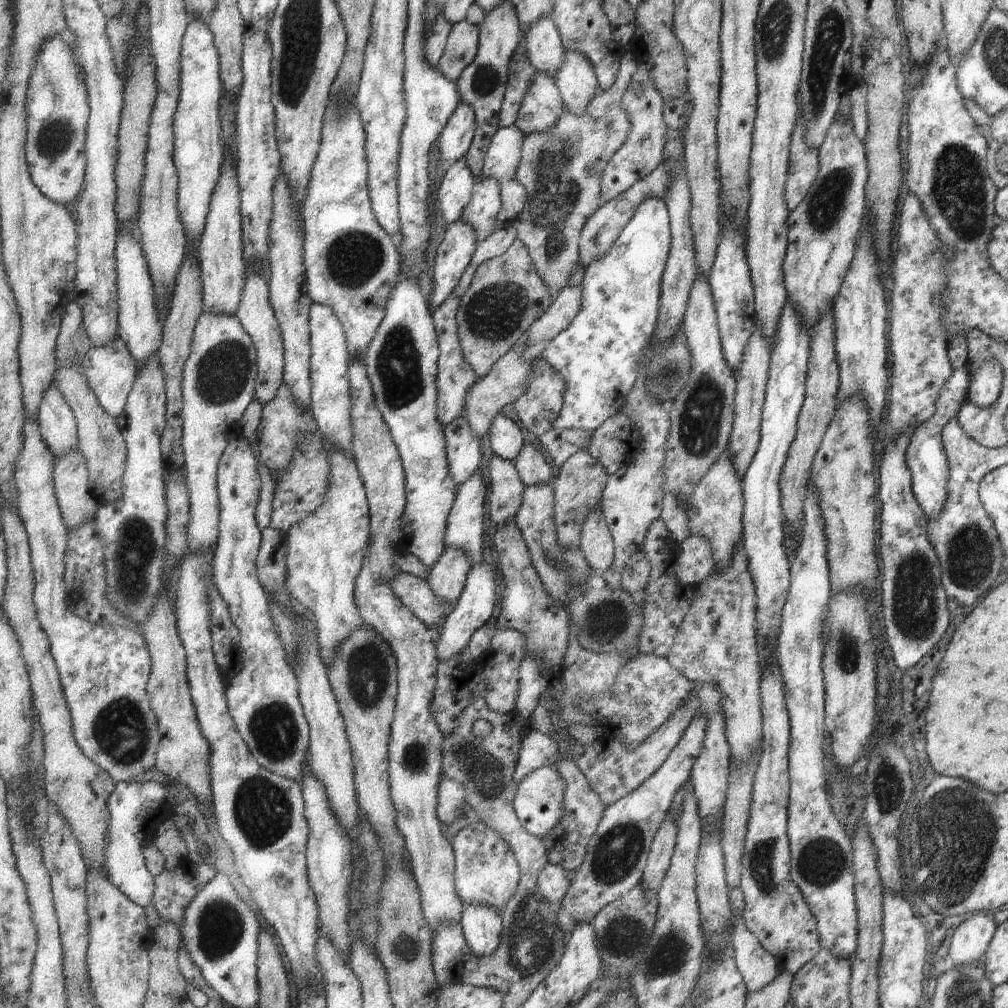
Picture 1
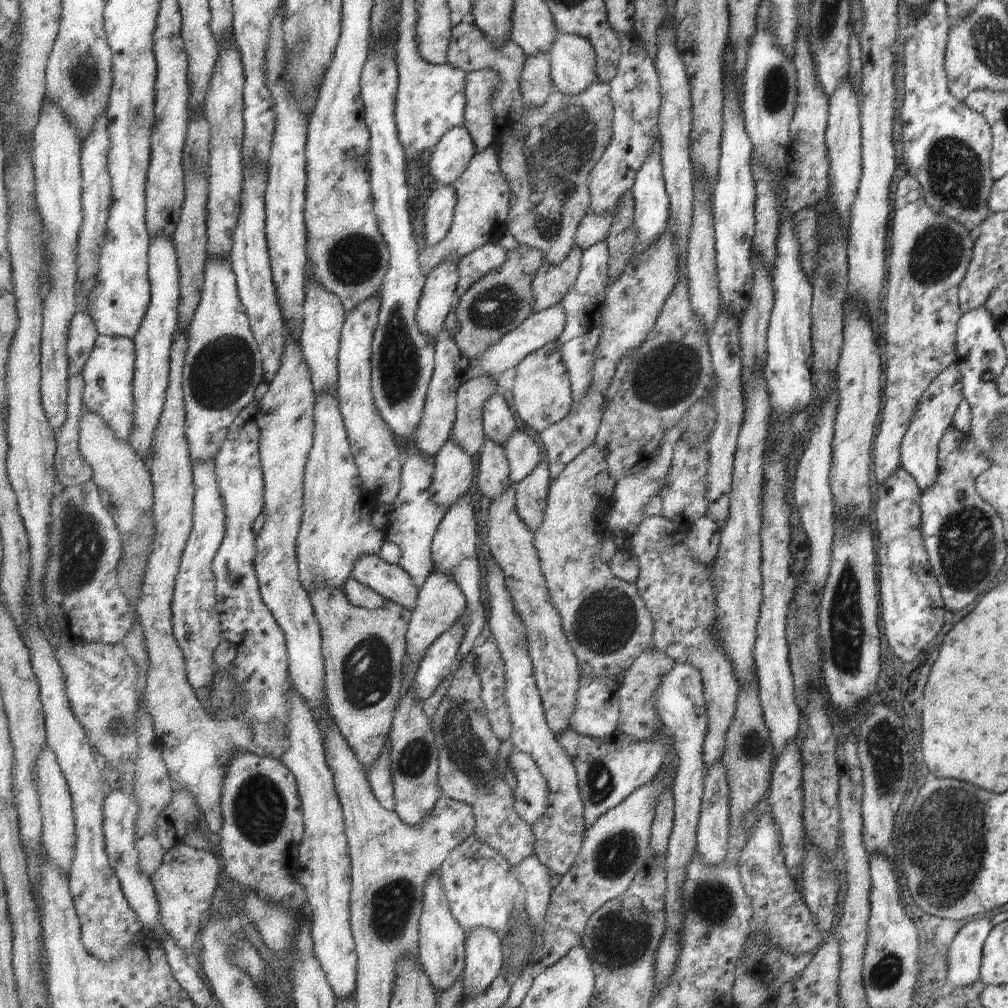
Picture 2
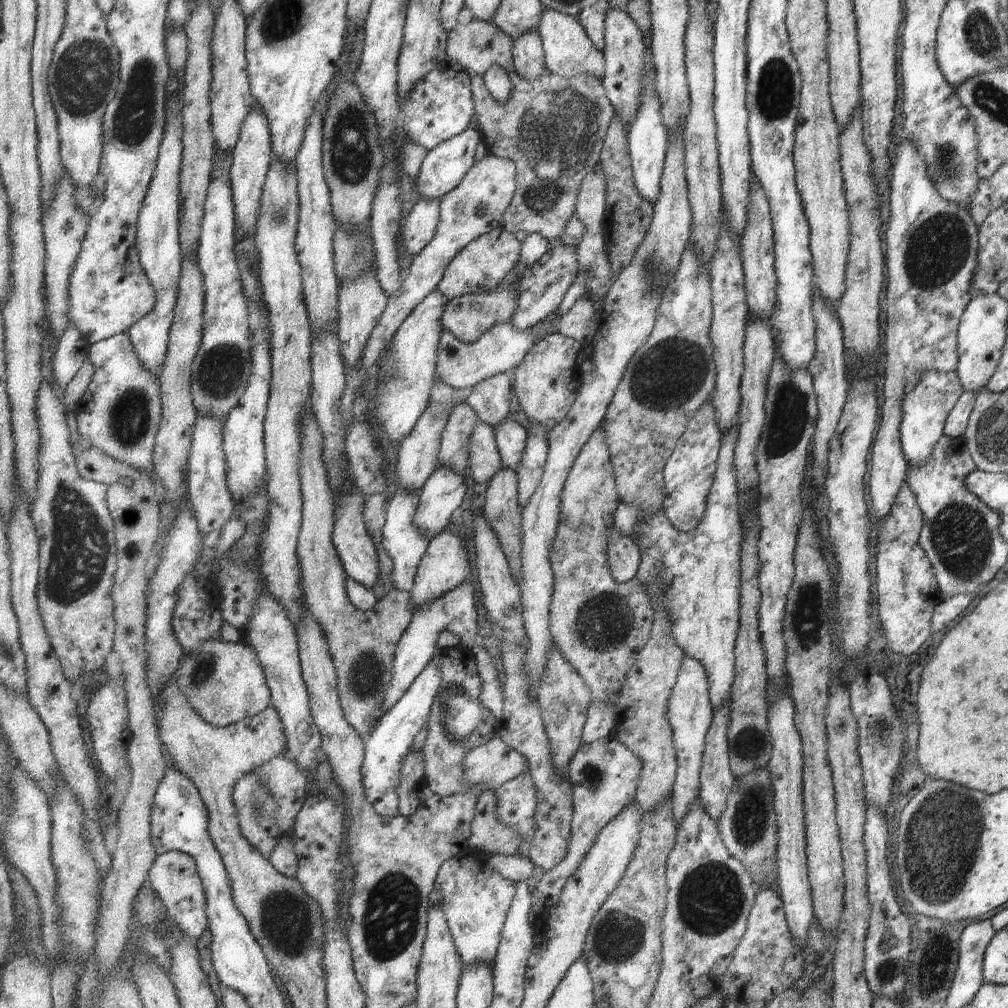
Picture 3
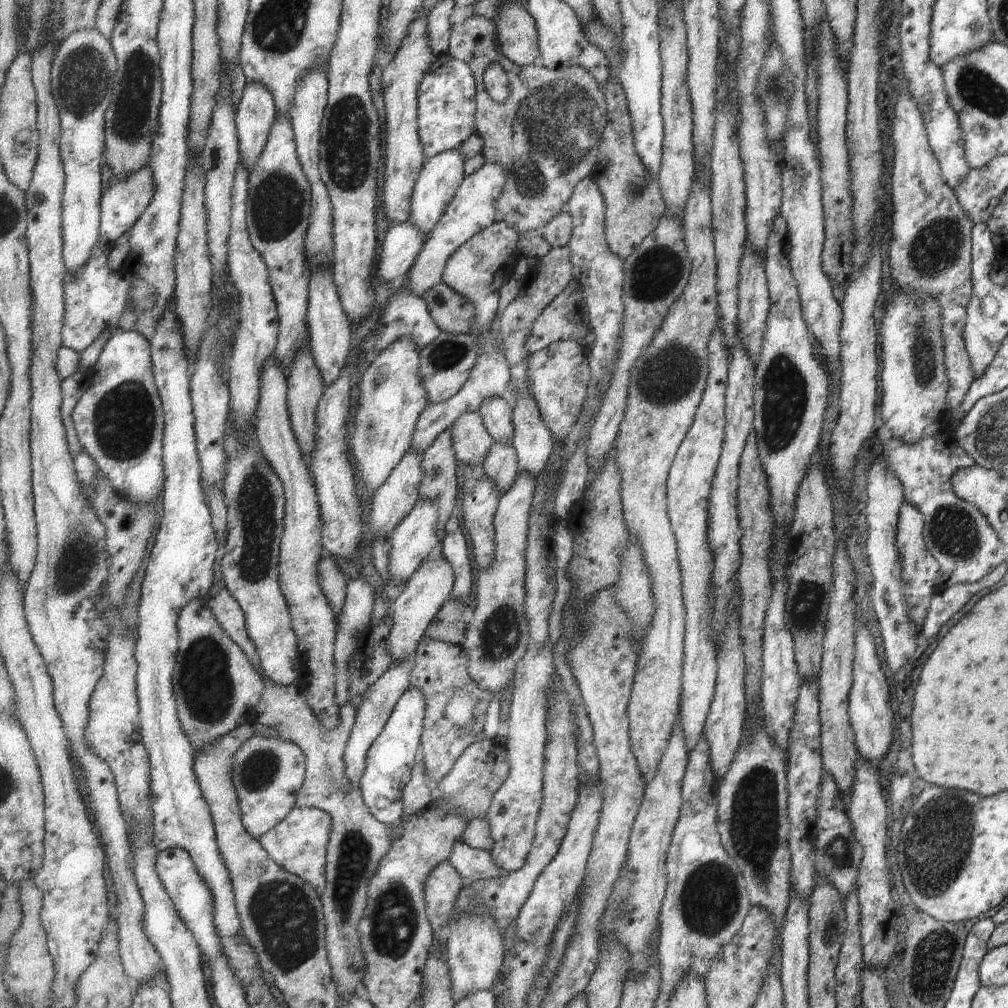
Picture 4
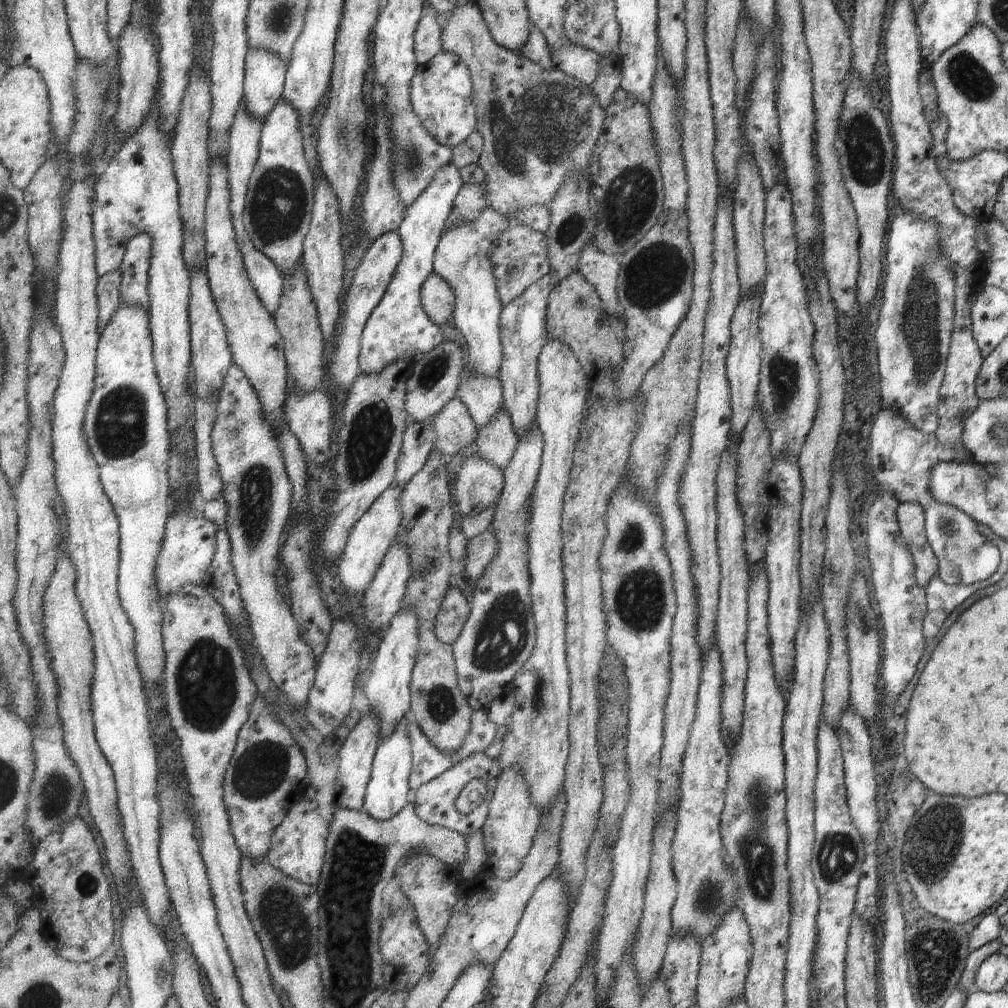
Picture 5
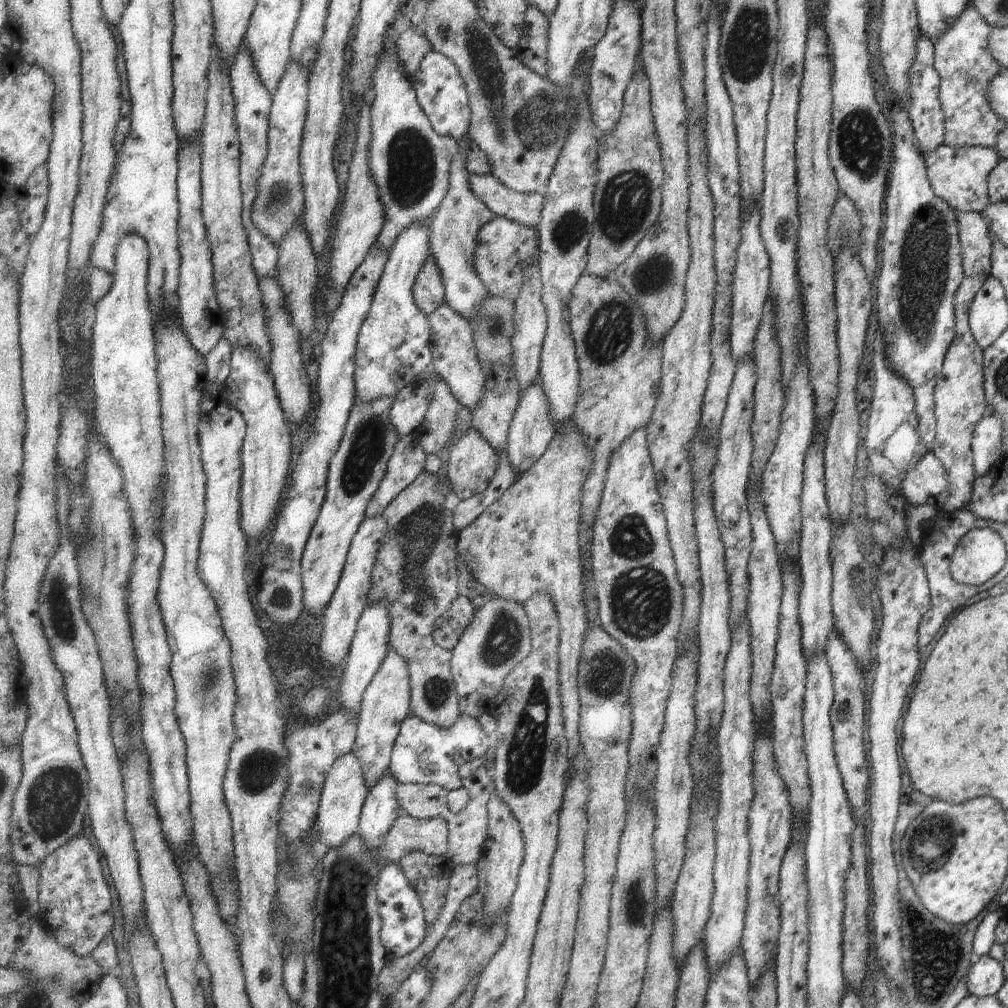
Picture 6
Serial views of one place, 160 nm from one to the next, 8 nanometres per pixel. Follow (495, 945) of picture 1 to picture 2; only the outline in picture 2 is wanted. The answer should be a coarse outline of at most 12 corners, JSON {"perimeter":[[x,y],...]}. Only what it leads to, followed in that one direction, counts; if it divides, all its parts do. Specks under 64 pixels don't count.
{"perimeter":[[466,935],[465,995],[488,990],[506,966],[502,935]]}

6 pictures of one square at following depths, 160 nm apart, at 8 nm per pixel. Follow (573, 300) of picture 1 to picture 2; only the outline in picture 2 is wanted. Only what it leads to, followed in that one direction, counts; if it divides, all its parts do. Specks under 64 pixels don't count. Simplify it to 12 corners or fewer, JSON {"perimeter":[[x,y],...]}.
{"perimeter":[[562,302],[531,314],[471,360],[469,374],[497,376],[563,334]]}

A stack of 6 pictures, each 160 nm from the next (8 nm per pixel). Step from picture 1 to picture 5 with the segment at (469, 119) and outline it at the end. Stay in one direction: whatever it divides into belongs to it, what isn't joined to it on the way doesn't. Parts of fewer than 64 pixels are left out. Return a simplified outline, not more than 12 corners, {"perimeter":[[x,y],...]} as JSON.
{"perimeter":[[446,164],[406,208],[404,242],[385,296],[367,321],[363,373],[420,361],[446,340],[425,312],[464,183]]}

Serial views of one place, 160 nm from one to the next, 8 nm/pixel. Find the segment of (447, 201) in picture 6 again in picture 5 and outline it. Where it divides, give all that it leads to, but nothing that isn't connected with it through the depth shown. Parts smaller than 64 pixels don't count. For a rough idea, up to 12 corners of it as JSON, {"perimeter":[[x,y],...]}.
{"perimeter":[[487,206],[447,226],[434,272],[456,294],[466,372],[504,362],[492,248],[512,224]]}

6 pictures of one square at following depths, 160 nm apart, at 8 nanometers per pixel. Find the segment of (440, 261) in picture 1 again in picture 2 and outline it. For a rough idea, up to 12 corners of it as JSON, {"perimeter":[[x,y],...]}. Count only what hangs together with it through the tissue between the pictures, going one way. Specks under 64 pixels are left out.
{"perimeter":[[450,254],[429,273],[417,311],[436,340],[457,300],[460,262]]}

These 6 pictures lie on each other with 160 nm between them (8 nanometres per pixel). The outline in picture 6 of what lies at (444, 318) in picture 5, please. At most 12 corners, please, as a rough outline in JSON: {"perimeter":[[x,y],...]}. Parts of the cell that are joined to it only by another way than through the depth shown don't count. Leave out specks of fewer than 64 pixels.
{"perimeter":[[433,255],[417,276],[414,297],[426,315],[447,303],[444,276]]}

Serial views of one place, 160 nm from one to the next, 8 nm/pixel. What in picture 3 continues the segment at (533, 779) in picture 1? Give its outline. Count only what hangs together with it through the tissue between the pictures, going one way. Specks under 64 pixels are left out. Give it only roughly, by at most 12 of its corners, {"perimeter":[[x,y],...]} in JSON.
{"perimeter":[[498,734],[468,752],[467,786],[497,790],[530,772]]}

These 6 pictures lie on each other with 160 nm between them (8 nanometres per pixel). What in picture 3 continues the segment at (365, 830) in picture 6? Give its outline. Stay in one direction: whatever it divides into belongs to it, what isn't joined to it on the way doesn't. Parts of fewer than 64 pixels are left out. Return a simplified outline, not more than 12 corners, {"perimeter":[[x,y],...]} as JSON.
{"perimeter":[[431,661],[362,737],[368,799],[400,814],[402,766],[441,686]]}

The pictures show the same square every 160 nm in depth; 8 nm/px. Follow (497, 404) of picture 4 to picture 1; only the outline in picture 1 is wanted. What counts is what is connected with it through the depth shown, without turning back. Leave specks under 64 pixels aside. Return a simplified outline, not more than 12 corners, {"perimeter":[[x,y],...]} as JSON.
{"perimeter":[[531,444],[514,463],[527,489],[555,480]]}

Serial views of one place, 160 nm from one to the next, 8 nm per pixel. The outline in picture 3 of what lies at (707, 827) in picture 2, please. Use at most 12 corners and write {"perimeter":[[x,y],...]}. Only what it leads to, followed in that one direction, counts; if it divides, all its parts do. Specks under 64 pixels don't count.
{"perimeter":[[727,698],[708,732],[700,803],[717,824],[736,782],[728,765]]}

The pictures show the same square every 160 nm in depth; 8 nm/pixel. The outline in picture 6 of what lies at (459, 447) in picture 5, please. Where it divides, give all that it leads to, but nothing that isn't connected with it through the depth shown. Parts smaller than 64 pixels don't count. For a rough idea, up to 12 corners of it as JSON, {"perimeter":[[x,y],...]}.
{"perimeter":[[439,378],[417,436],[435,455],[453,438],[459,402]]}

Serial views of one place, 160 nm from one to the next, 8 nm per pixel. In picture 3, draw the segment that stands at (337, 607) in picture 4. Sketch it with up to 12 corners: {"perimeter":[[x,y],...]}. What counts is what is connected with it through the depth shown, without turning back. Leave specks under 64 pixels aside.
{"perimeter":[[311,401],[302,421],[305,606],[346,719],[371,735],[416,604],[361,610],[333,542],[337,504]]}

